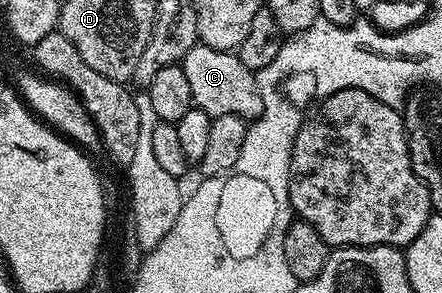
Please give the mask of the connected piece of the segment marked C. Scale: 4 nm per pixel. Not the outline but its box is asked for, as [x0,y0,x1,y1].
[179,45,263,120]

